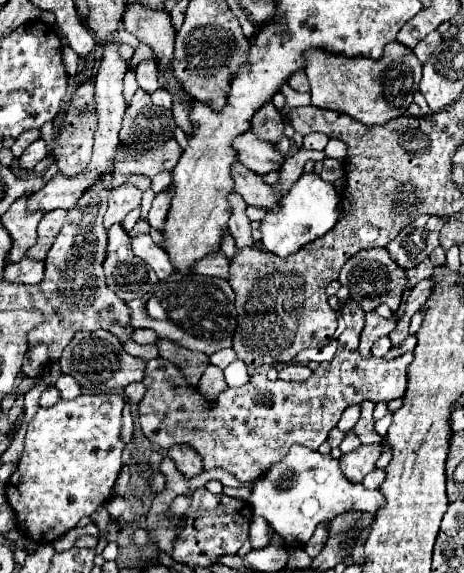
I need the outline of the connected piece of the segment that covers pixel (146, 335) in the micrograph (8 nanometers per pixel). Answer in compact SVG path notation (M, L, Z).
M135 330L133 334L133 342L137 344L155 344L157 342L157 334L153 330Z

